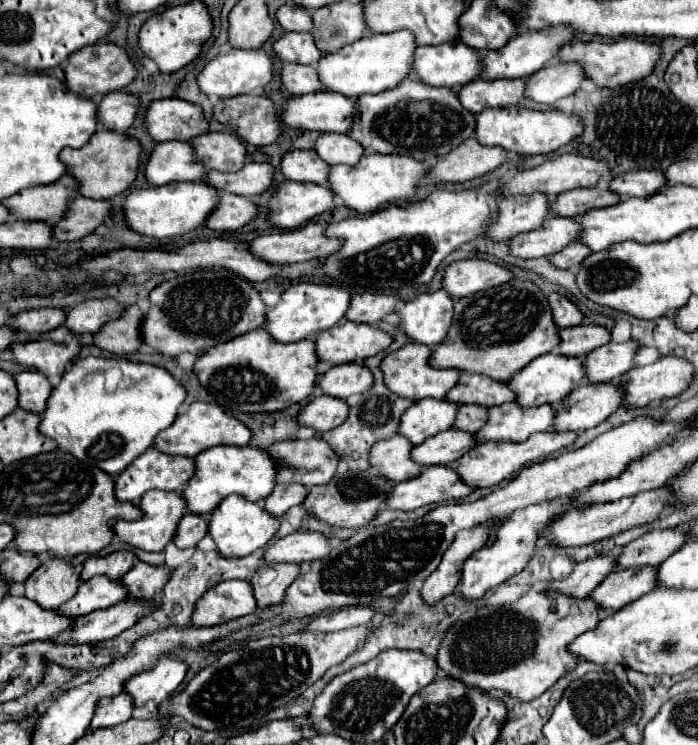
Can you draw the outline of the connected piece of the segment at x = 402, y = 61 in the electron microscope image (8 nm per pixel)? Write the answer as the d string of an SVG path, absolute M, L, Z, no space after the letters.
M394 31L384 35L372 33L350 45L344 45L334 55L324 55L318 63L320 81L324 83L326 89L354 99L366 93L380 93L394 89L412 73L414 49L416 49L416 37L412 31Z

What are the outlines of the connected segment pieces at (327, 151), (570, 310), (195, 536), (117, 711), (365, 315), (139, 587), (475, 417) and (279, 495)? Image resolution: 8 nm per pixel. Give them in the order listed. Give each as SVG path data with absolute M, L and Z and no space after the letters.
M324 133L316 141L314 149L330 165L336 163L356 165L364 155L364 147L356 143L356 139L352 139L350 135L342 135L342 133Z
M552 293L548 297L548 303L552 307L552 317L554 317L556 327L566 329L566 327L582 323L582 313L566 297L560 297L558 293Z
M186 513L186 515L180 519L180 523L178 523L178 529L176 529L176 535L174 535L172 543L174 543L178 549L190 549L190 547L196 547L196 543L198 543L206 533L208 533L208 527L206 527L204 517Z
M122 691L120 695L112 699L100 699L100 707L96 707L96 715L90 723L90 729L112 727L112 725L124 723L132 717L132 709L134 709L134 701L126 691Z
M354 293L352 303L344 315L346 321L354 323L366 323L366 325L376 325L380 319L388 313L394 311L396 303L400 299L396 295L384 295L384 293Z
M138 561L120 581L128 591L128 599L150 601L160 593L160 587L168 579L168 575L170 575L170 569L166 565L154 567Z
M462 405L458 409L458 415L456 415L456 421L454 421L452 429L460 429L460 431L466 431L466 433L476 433L484 425L484 415L488 415L488 409L484 409L484 407Z
M276 485L272 489L272 493L264 499L264 509L274 515L280 517L284 515L290 507L300 505L304 501L306 489L300 485Z

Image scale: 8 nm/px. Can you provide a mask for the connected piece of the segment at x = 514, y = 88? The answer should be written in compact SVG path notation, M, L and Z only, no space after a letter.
M476 79L460 89L458 99L476 115L490 107L516 107L524 99L524 79Z

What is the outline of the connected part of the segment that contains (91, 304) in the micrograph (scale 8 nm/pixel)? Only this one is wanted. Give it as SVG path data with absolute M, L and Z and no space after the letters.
M88 299L66 311L66 327L72 333L96 333L108 319L116 319L124 305L114 299Z

